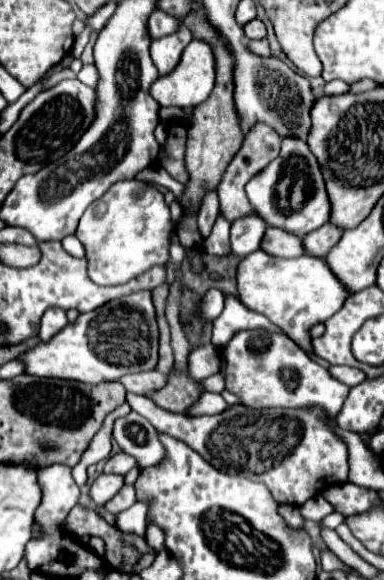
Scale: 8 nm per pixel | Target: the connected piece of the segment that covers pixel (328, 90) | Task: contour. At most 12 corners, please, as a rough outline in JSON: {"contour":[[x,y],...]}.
{"contour":[[330,81],[324,95],[344,95],[350,85],[344,81]]}

